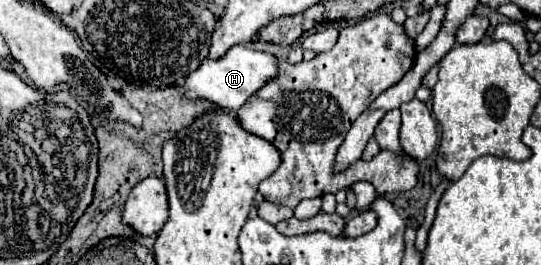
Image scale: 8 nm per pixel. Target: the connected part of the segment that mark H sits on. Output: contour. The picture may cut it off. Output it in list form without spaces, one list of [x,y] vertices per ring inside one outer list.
[[[243,44],[231,46],[227,50],[225,56],[211,60],[205,58],[201,62],[201,66],[191,72],[183,84],[183,96],[187,100],[209,100],[213,104],[217,104],[219,108],[229,108],[231,112],[237,112],[239,106],[243,106],[243,102],[255,94],[255,90],[259,90],[259,86],[263,86],[263,82],[275,78],[277,74],[277,58],[265,52],[257,52],[251,50]]]

